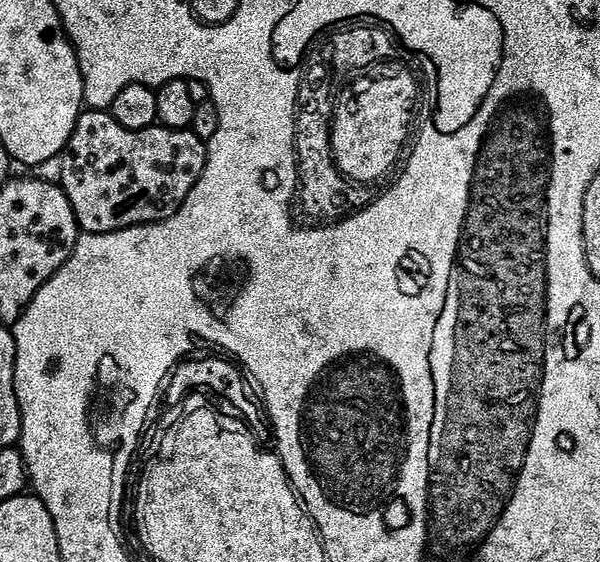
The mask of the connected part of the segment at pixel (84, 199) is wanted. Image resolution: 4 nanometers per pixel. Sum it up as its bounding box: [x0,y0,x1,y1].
[61,111,207,233]

